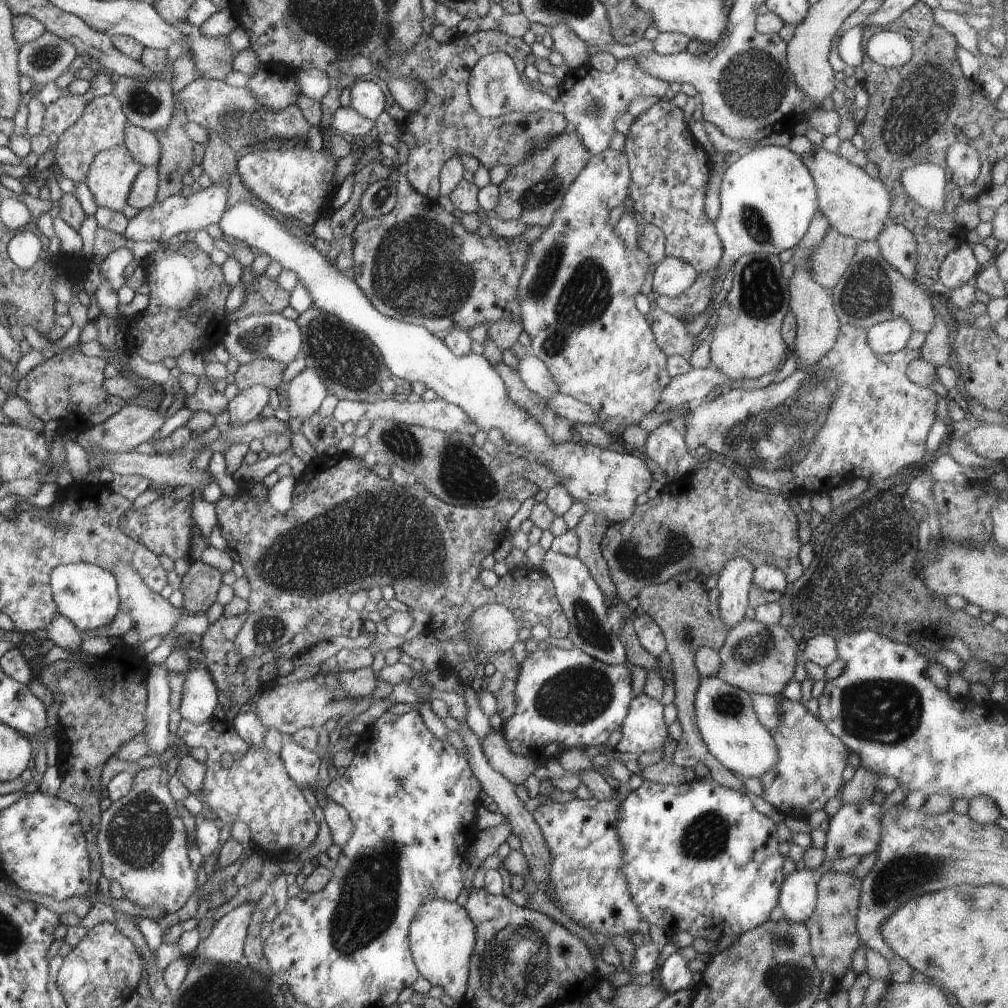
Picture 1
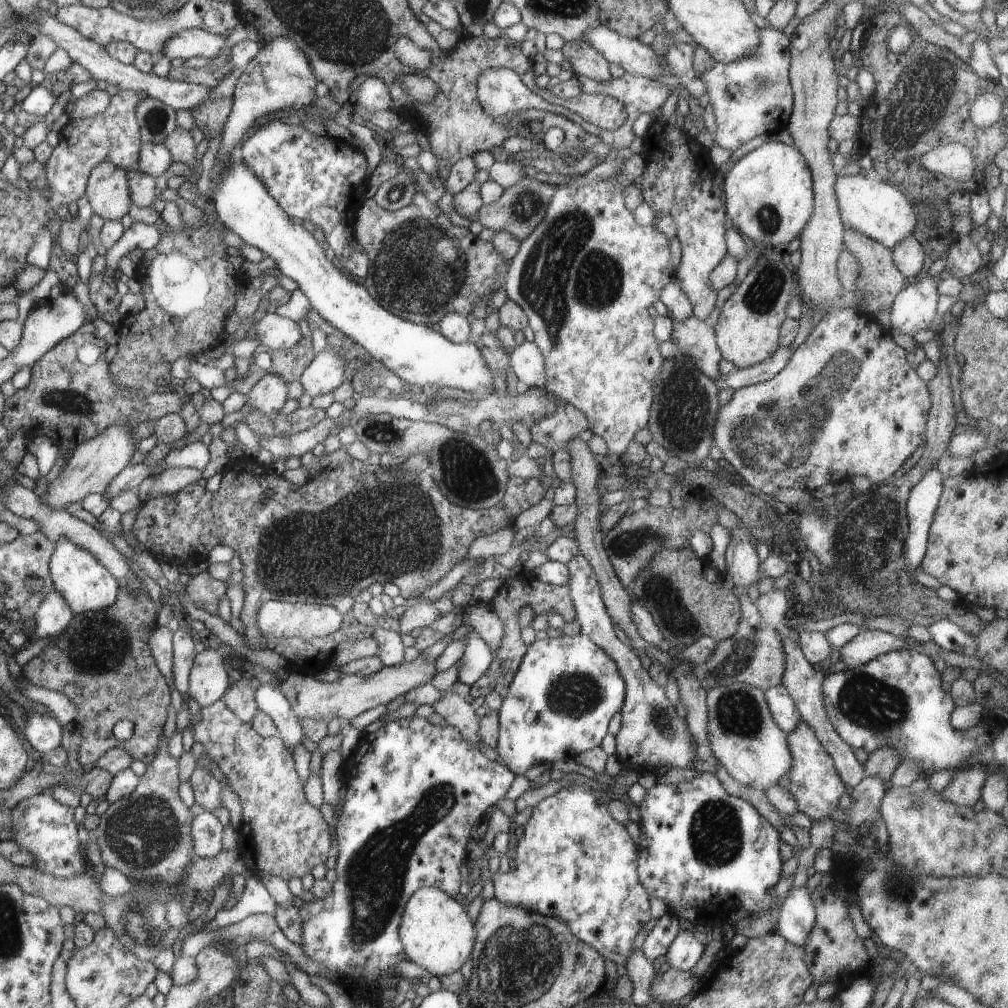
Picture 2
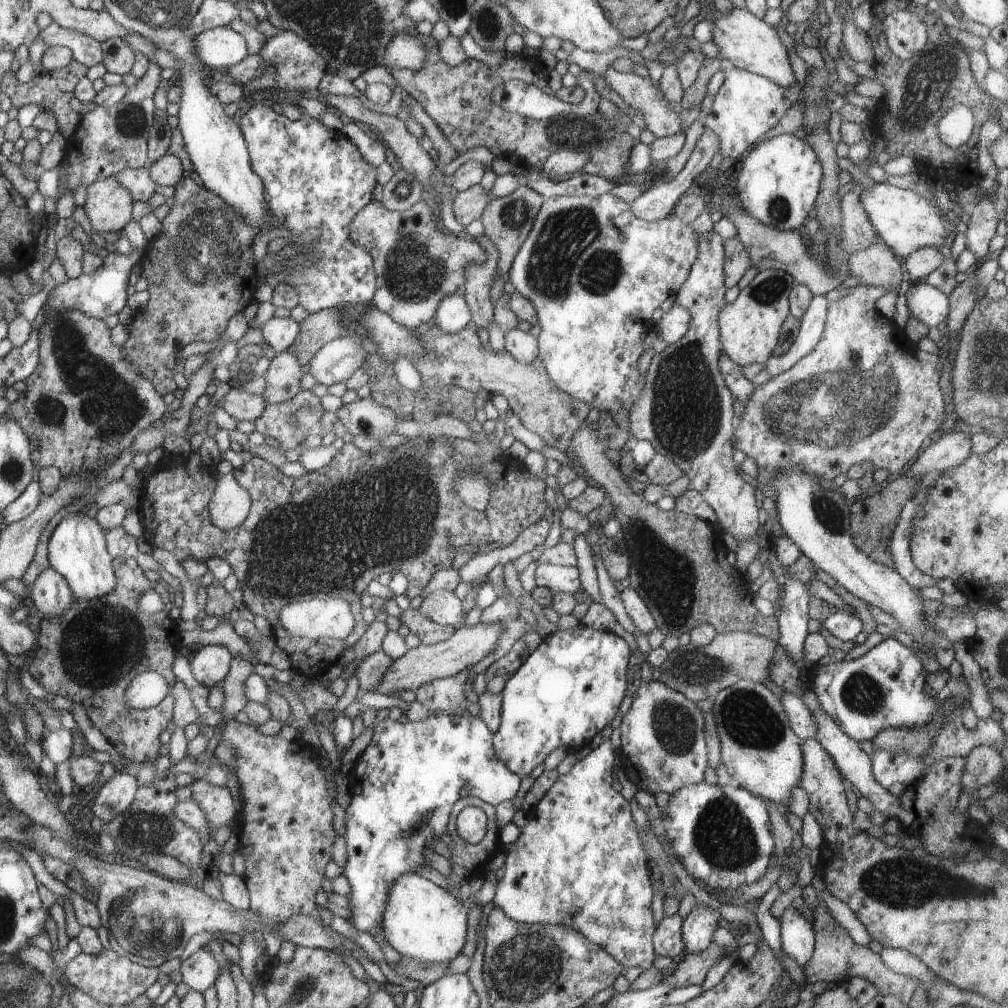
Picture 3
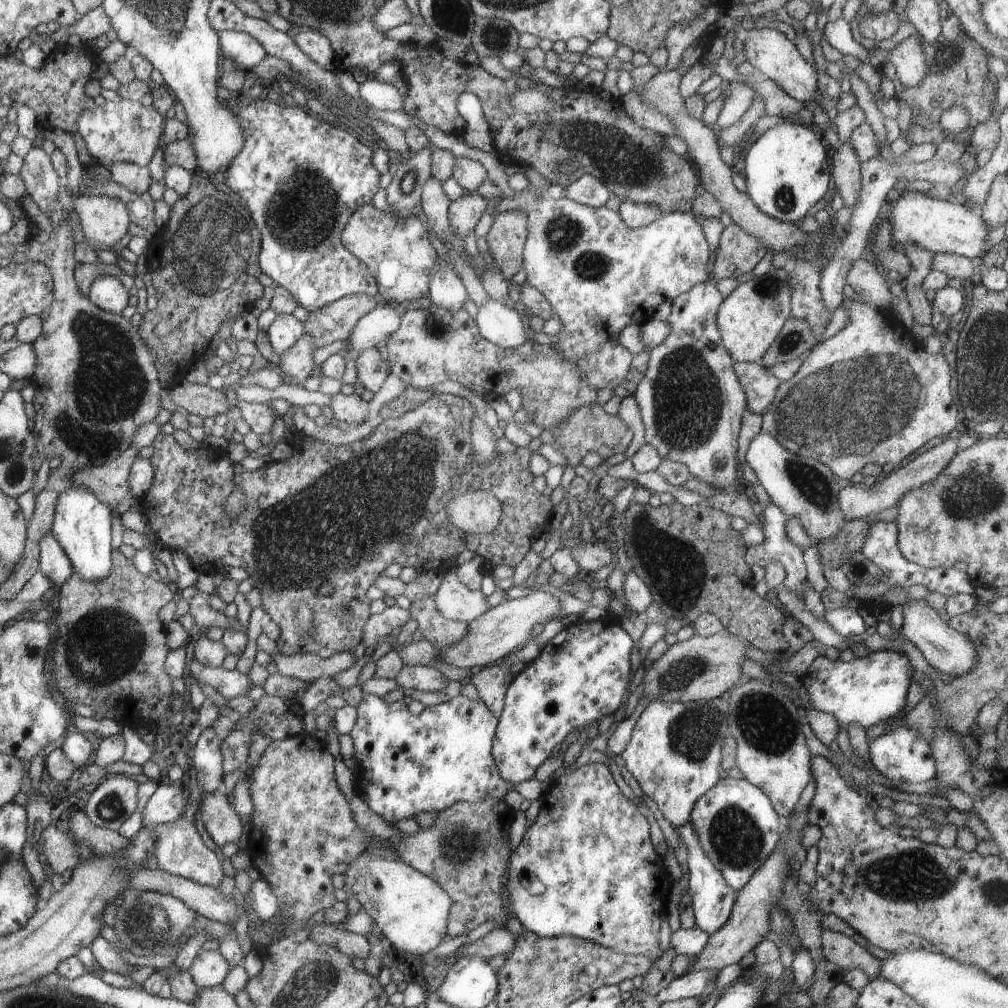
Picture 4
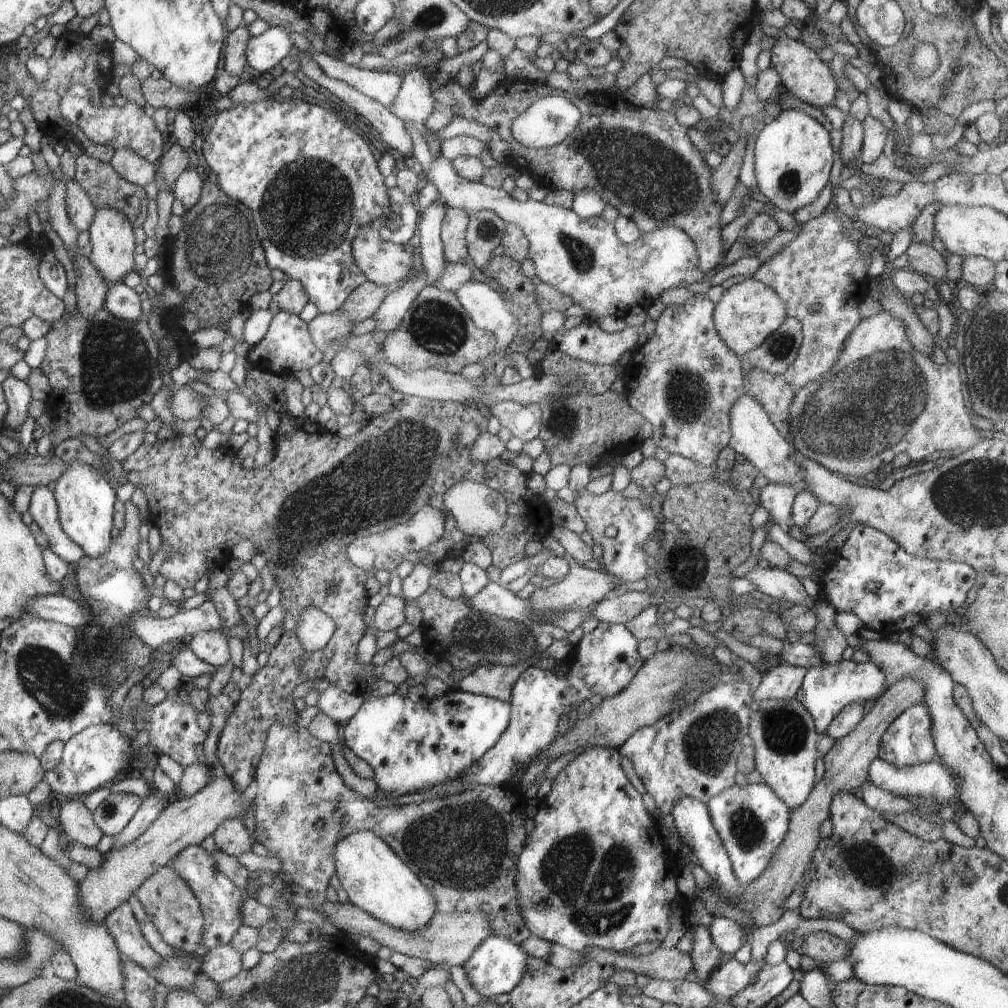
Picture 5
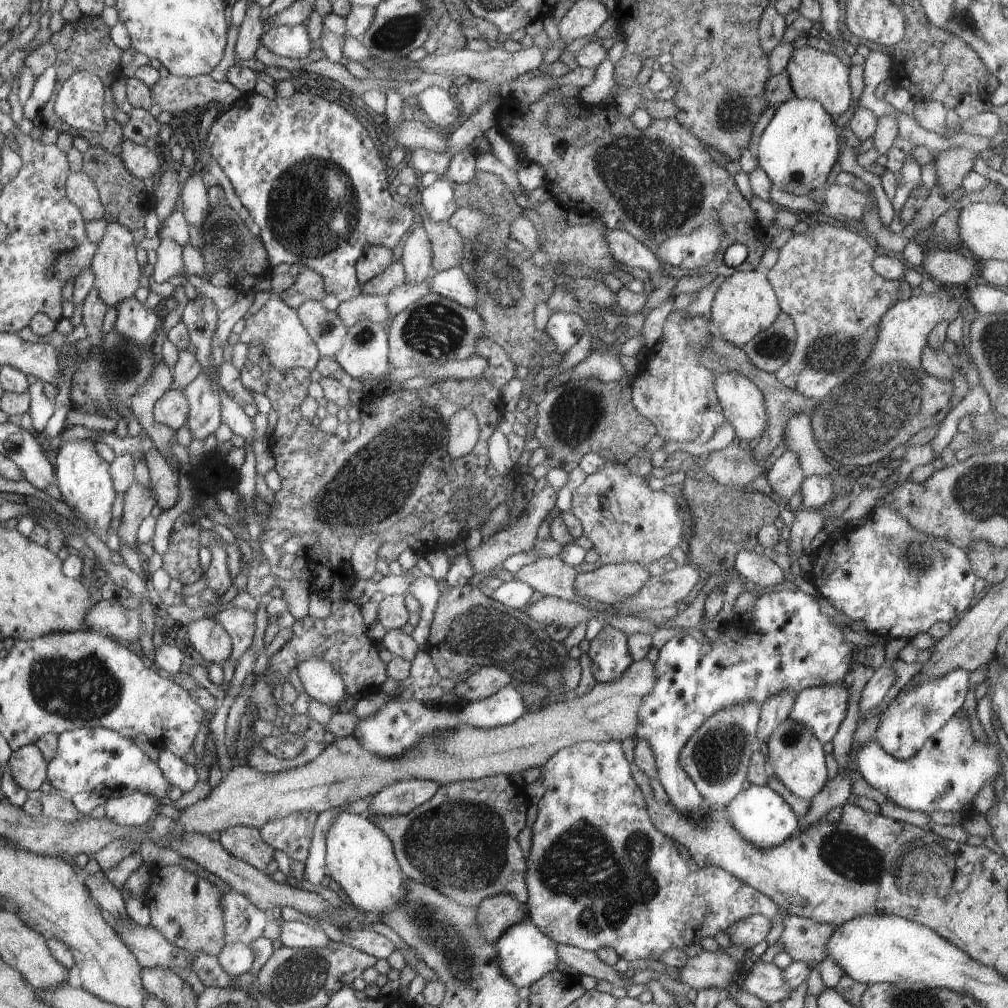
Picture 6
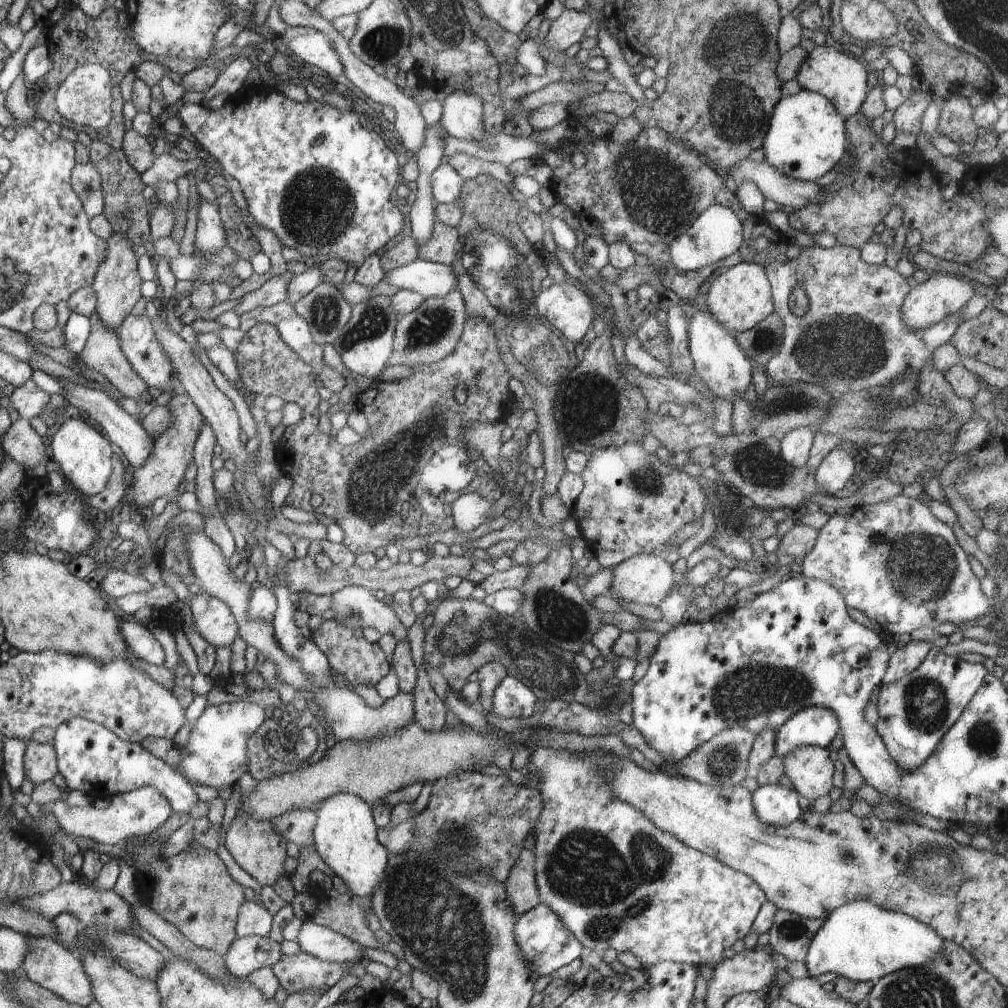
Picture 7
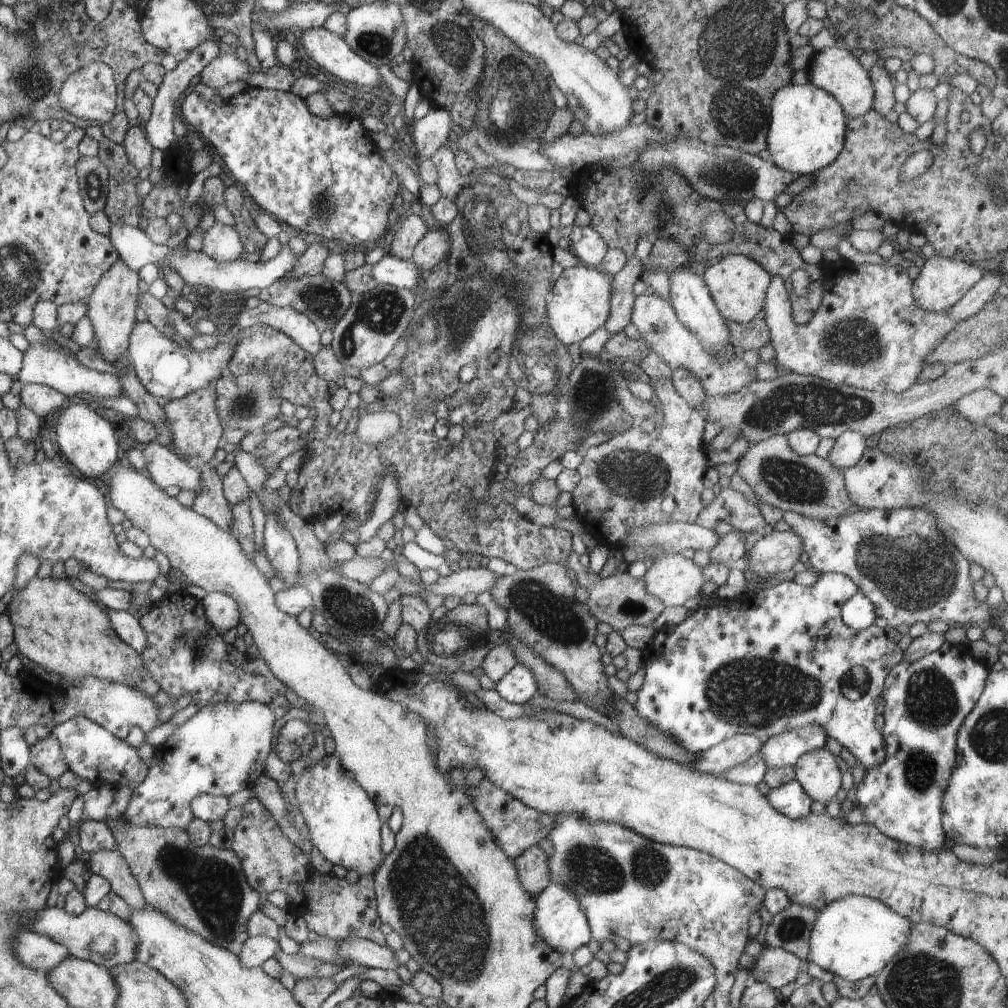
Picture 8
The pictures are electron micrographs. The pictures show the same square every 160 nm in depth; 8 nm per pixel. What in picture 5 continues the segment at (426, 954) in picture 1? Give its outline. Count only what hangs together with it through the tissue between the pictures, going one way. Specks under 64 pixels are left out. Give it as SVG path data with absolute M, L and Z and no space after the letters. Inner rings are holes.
M358 831L336 846L337 871L349 902L395 929L413 933L428 926L437 914L437 899L429 888L376 833Z

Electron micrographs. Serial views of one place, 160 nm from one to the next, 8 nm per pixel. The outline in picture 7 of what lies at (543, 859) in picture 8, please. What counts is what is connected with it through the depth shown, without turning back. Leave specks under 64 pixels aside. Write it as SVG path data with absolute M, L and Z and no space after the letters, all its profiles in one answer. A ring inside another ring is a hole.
M522 849L505 880L506 894L511 908L520 916L541 902L535 883L534 853Z

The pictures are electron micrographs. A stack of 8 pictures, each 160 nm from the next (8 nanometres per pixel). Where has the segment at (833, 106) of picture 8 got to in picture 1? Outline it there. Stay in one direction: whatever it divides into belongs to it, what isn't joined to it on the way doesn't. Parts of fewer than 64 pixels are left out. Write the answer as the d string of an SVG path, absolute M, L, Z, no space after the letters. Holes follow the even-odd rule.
M760 146L755 150L743 150L740 157L726 168L722 182L720 182L718 196L720 211L715 224L724 252L722 252L722 260L717 267L720 274L716 276L718 280L714 280L716 284L712 288L712 304L708 306L707 326L713 331L718 324L718 308L721 306L720 302L716 302L716 296L722 289L723 281L730 270L730 264L737 262L744 254L777 256L785 250L794 249L806 235L818 209L817 189L810 170L802 162L801 156L782 146Z

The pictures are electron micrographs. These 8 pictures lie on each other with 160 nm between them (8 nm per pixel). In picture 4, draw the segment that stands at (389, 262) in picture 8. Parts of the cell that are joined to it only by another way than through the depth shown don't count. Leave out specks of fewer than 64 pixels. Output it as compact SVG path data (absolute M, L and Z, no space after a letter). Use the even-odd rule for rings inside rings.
M489 297L488 299L487 303L481 308L477 306L478 314L475 318L475 321L479 326L479 331L486 340L489 340L492 344L498 345L503 349L513 349L522 346L530 339L532 339L534 345L552 345L551 335L546 334L543 331L534 334L534 331L530 332L528 329L524 328L522 319L525 313L520 307L511 309L494 299L490 299Z

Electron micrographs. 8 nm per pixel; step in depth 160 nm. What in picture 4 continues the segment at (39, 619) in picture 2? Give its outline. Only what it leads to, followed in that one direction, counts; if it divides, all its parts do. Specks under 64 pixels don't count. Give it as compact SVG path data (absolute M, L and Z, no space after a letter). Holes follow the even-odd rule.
M48 531L40 539L40 558L37 572L41 572L53 582L53 586L62 588L71 579L73 568L63 547L53 533Z

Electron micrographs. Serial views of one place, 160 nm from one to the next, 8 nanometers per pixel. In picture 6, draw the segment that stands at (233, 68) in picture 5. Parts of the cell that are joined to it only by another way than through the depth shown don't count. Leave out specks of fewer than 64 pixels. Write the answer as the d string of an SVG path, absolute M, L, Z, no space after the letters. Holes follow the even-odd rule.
M251 3L246 11L244 20L239 26L238 39L234 46L235 59L247 60L254 58L260 46L261 36L266 32L265 22L260 19L262 6Z

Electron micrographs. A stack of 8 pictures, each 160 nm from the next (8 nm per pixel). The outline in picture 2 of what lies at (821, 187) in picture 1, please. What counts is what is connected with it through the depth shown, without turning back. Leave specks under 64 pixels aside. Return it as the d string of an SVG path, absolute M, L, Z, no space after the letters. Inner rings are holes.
M861 173L852 176L838 174L835 195L845 230L850 229L877 240L890 250L907 239L907 236L913 236L917 214L909 195L905 195L897 186L886 181L875 181Z

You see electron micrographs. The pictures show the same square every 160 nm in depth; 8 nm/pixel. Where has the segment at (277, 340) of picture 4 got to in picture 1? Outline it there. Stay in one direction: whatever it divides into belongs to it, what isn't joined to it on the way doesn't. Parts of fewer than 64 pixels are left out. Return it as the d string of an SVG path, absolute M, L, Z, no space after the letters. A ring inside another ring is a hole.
M280 313L254 314L240 317L237 322L230 324L230 328L222 339L222 343L224 343L230 357L234 358L240 365L251 364L256 358L270 358L270 360L276 360L280 364L289 365L296 359L300 349L303 349L303 337L300 326L294 320L288 320Z

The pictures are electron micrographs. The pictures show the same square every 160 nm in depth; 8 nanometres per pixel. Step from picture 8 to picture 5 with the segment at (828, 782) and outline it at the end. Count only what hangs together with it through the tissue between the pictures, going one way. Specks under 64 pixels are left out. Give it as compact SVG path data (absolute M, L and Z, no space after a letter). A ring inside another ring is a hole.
M796 697L755 700L749 718L749 734L755 750L755 769L760 772L764 783L789 809L800 806L816 784L815 764L820 756L816 744L821 736L812 715Z

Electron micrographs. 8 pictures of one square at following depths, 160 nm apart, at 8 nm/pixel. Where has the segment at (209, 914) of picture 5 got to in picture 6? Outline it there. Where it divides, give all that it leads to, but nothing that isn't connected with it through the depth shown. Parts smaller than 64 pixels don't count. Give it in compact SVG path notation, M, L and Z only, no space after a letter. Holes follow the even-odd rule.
M234 890L226 892L221 904L224 906L226 943L250 945L263 936L271 916L257 909L243 894Z

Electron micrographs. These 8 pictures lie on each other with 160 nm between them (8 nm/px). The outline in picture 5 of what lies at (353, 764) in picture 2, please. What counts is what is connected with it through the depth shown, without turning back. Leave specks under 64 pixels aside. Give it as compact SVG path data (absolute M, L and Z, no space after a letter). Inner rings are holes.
M451 688L444 696L434 698L432 702L426 699L413 702L397 693L380 697L364 696L358 712L340 726L340 738L343 746L348 746L358 758L372 766L374 782L388 799L402 798L406 794L430 789L431 785L435 787L462 776L470 765L498 742L509 725L510 713L509 702Z

